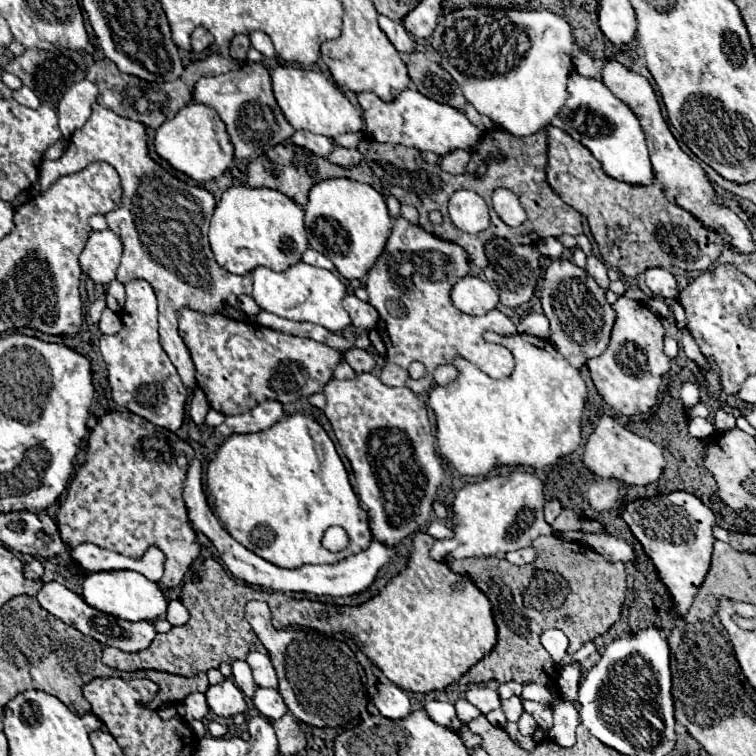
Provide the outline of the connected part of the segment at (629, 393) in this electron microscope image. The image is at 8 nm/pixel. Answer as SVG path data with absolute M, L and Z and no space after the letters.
M619 296L613 310L617 312L617 320L611 332L611 342L601 356L587 360L585 366L607 406L625 416L643 414L649 412L657 402L663 376L671 368L671 360L663 352L665 328L659 316L655 316L643 302Z

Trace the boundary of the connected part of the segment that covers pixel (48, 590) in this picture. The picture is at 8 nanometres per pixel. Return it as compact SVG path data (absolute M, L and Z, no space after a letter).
M47 582L47 584L43 584L43 588L37 592L37 600L39 600L39 604L47 612L51 612L53 616L61 618L65 624L77 628L85 636L95 638L103 646L113 646L113 648L119 648L123 652L139 652L139 650L145 650L151 644L151 640L155 638L155 634L157 634L151 622L145 622L145 620L143 622L129 622L129 620L121 620L121 618L109 616L105 612L97 612L95 608L87 606L77 594L73 594L69 588L65 588L59 582Z

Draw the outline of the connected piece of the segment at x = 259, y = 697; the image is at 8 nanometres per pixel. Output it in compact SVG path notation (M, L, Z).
M257 688L253 702L259 712L269 720L279 720L287 712L285 702L281 700L281 694L275 688Z

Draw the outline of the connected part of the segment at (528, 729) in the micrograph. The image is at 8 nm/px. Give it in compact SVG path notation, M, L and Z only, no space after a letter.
M527 712L519 718L517 726L519 726L519 730L521 730L521 734L523 734L523 736L533 736L533 732L537 730L537 722L535 722L535 720L533 720L533 716L531 716L531 714L527 714Z

